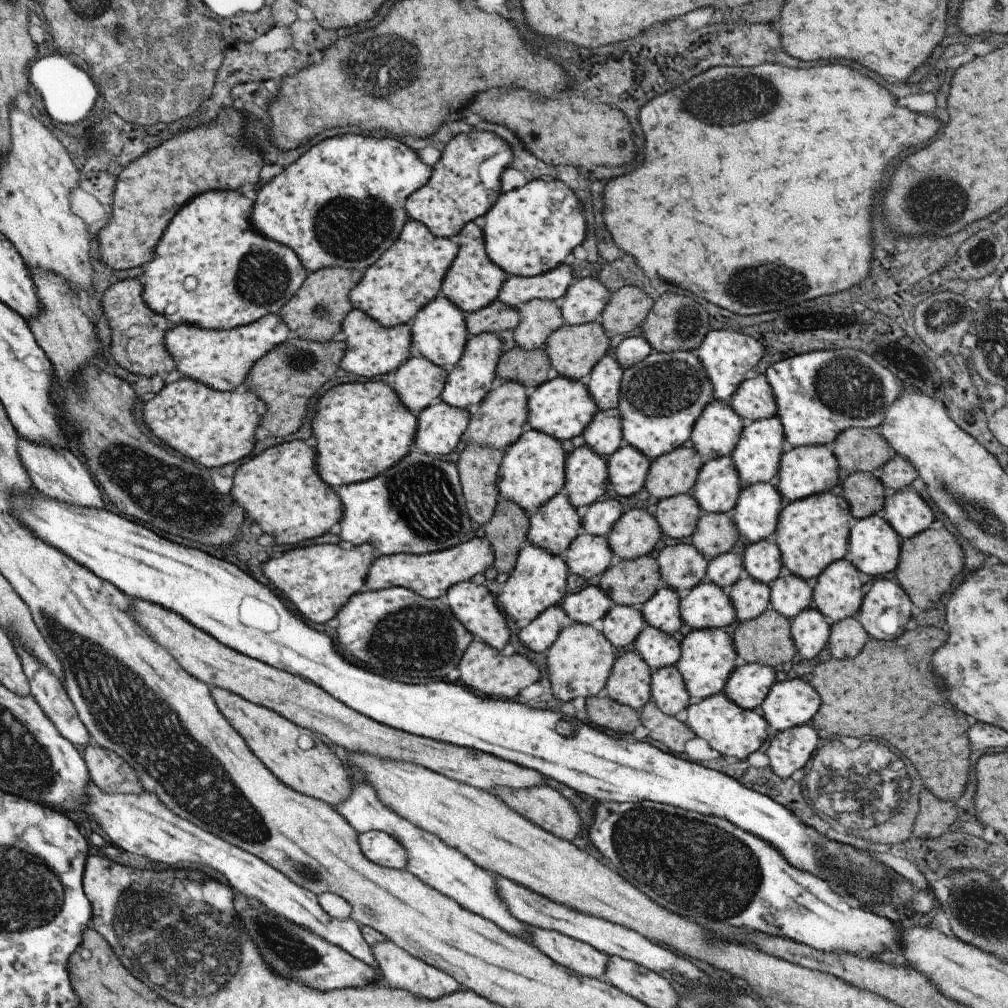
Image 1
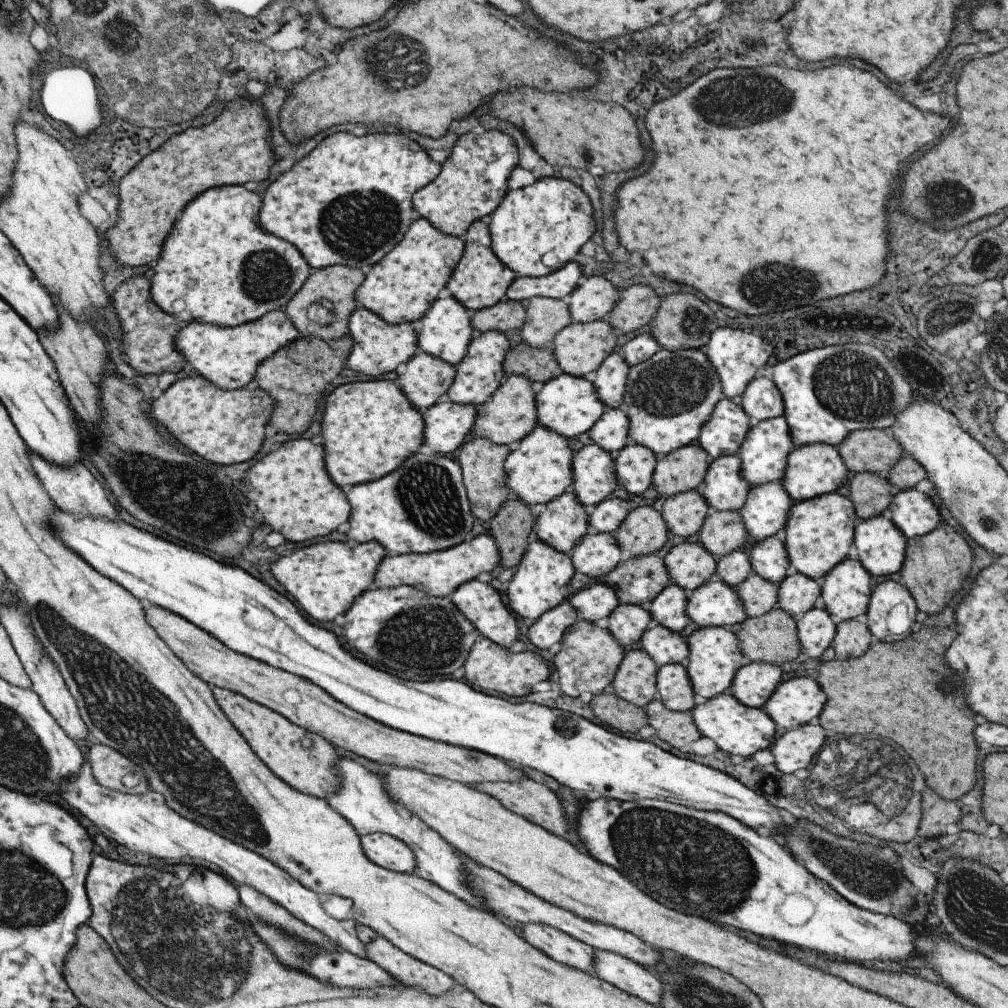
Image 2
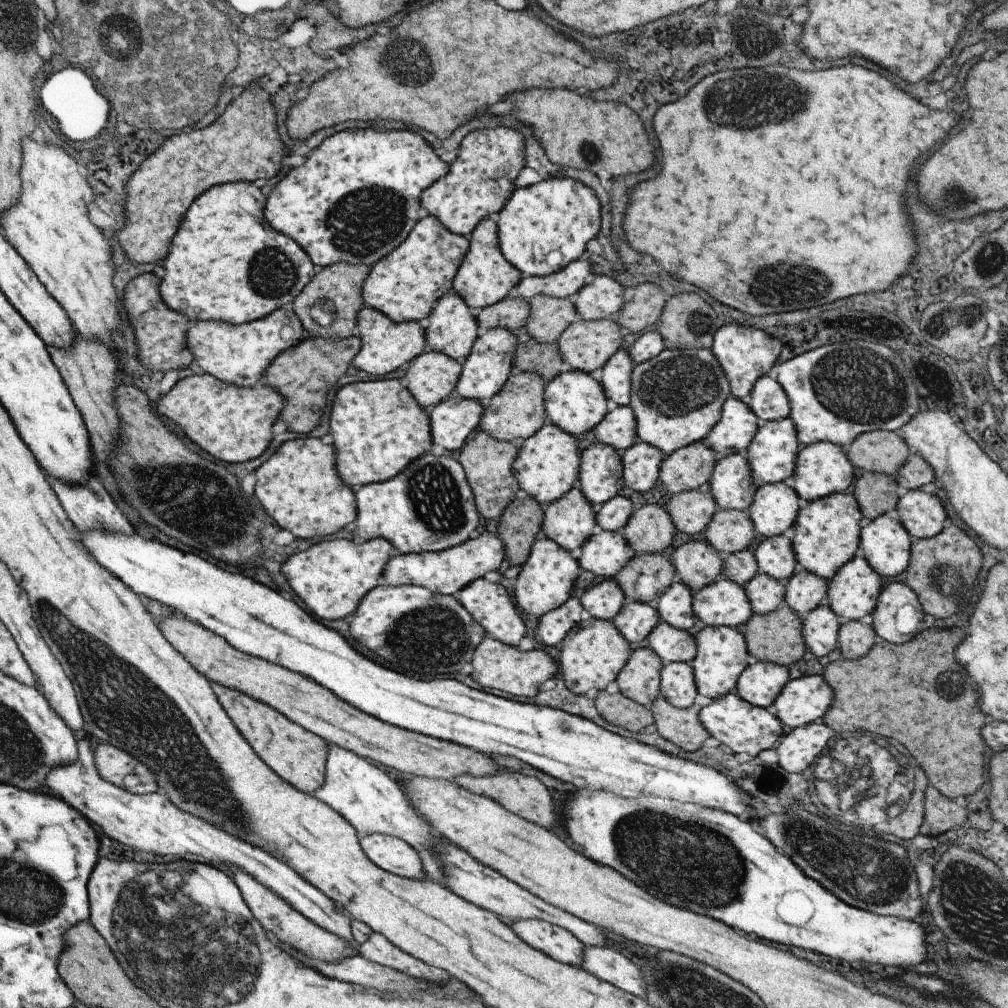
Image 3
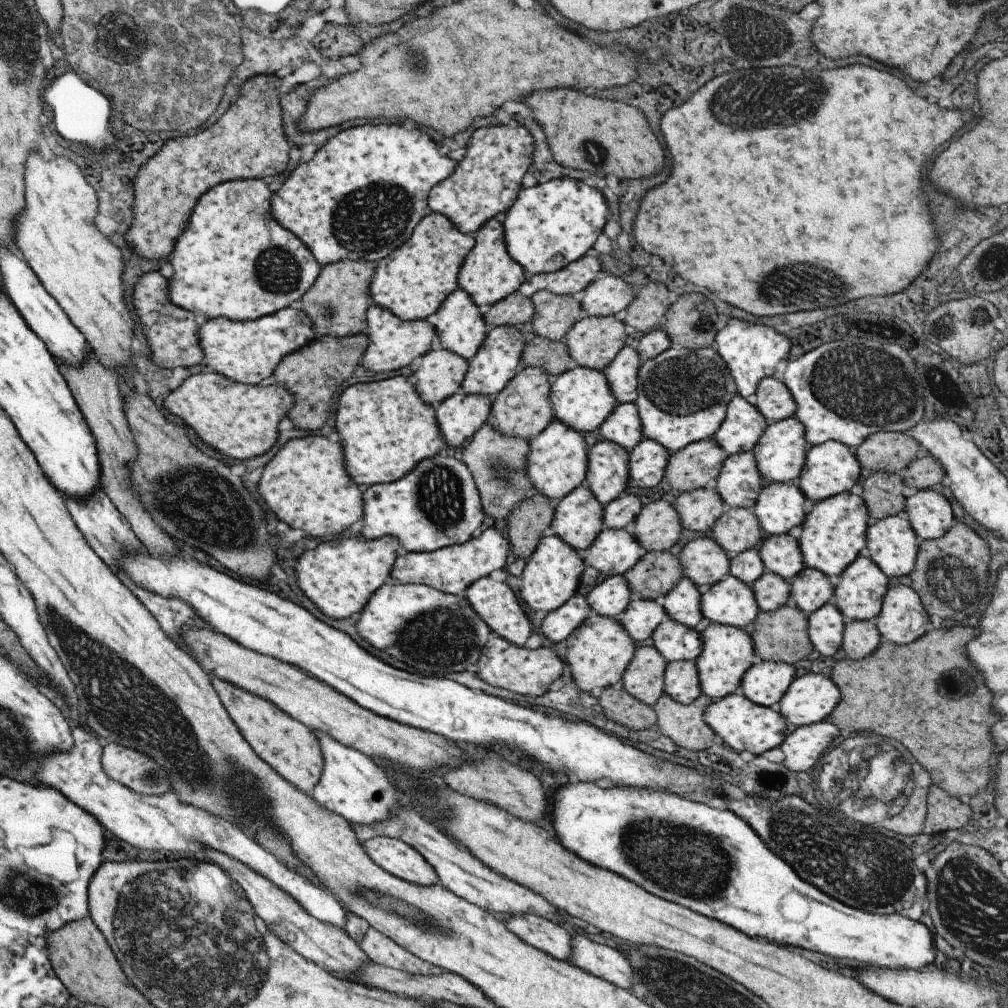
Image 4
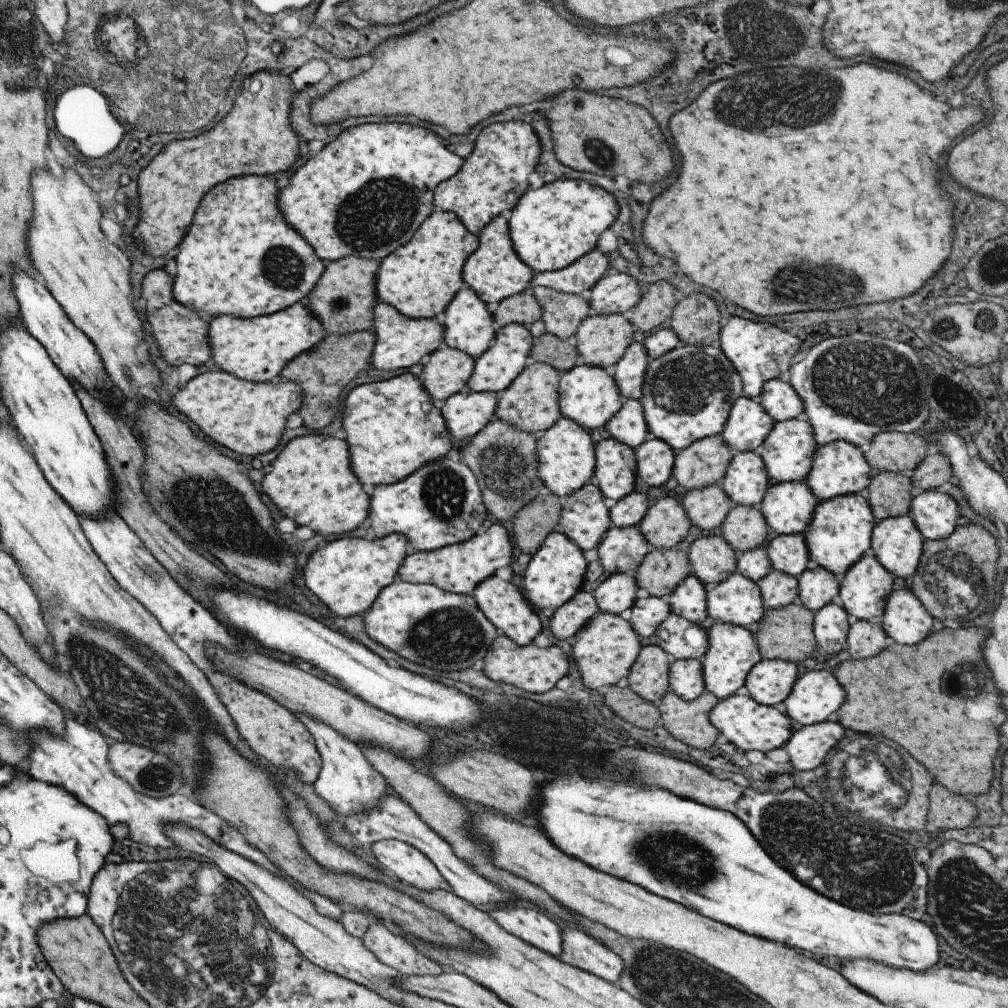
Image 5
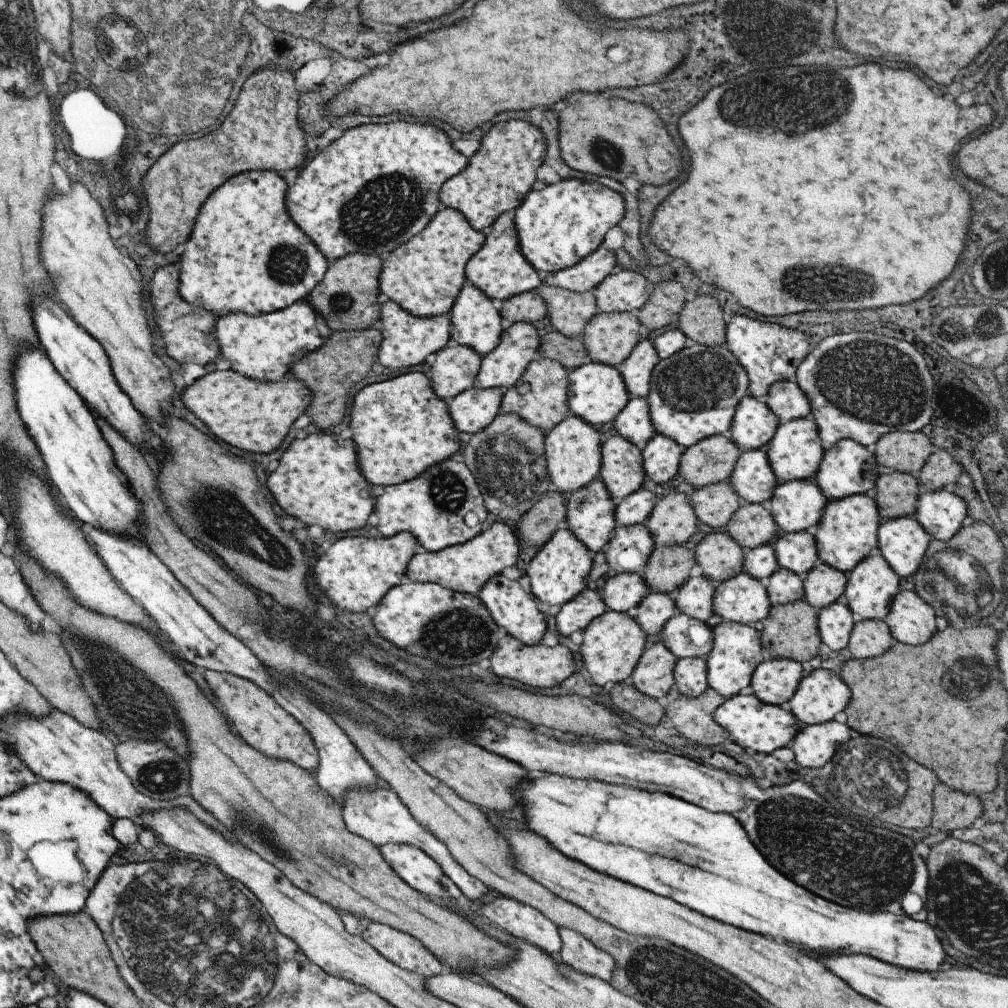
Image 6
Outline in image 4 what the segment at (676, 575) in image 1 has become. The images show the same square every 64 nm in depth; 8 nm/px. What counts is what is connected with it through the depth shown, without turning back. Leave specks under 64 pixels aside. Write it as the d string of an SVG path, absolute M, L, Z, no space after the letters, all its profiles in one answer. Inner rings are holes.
M699 537L687 542L676 555L682 576L687 576L699 593L706 590L729 572L727 552L711 537Z

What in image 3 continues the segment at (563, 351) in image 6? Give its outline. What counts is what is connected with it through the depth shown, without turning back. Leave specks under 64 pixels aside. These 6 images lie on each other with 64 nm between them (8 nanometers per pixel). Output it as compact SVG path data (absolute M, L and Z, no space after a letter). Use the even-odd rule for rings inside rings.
M532 339L517 345L511 362L513 362L513 373L535 372L545 383L563 370L558 344L535 342Z

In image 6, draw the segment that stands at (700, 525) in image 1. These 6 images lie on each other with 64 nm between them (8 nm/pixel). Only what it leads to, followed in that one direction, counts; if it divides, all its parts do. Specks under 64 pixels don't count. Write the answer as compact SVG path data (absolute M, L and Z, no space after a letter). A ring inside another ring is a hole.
M741 502L726 524L727 534L745 551L765 545L779 534L766 504Z

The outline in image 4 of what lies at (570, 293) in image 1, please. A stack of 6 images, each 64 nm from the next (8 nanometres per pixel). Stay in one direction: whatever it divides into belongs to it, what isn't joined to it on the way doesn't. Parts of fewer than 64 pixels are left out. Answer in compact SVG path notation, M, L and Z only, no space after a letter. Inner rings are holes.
M613 275L596 278L576 297L582 314L593 317L620 316L633 302L635 288Z

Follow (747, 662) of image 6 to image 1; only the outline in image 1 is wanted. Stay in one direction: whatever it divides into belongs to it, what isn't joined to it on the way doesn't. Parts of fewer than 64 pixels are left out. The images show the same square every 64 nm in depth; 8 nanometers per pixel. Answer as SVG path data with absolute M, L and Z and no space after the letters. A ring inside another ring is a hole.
M726 628L692 630L680 641L679 650L681 654L674 666L683 678L685 690L691 701L698 701L721 692L725 688L729 674L739 663L729 629Z

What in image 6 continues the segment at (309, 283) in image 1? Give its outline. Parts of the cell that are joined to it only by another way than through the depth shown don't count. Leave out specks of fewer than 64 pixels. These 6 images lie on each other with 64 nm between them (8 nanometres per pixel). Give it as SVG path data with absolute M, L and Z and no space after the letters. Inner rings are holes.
M346 254L330 261L323 278L310 291L307 299L332 331L353 331L377 327L382 293L379 272L383 257L375 254Z

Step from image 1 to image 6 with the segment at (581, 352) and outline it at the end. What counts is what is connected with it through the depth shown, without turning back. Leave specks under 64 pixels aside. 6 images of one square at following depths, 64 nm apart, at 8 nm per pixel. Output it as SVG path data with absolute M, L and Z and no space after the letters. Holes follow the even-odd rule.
M623 311L597 312L585 324L579 338L591 361L616 368L631 354L631 350L642 336L643 328L633 312Z

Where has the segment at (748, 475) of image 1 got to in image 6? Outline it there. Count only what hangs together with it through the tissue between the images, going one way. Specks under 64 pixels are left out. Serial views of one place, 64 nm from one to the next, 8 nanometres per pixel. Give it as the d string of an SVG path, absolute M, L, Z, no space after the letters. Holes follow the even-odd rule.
M810 415L805 418L796 418L783 424L778 423L775 434L766 444L765 454L767 454L768 464L773 470L773 476L779 483L793 480L807 480L817 474L819 462L823 458L823 446L817 434L815 420Z

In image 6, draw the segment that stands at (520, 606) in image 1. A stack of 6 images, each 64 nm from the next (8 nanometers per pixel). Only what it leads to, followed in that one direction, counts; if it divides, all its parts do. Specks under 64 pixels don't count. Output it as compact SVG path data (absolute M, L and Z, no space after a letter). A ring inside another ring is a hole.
M559 526L532 555L529 566L524 570L526 581L523 584L539 602L547 606L561 606L586 588L591 559L592 553L569 532L569 528Z

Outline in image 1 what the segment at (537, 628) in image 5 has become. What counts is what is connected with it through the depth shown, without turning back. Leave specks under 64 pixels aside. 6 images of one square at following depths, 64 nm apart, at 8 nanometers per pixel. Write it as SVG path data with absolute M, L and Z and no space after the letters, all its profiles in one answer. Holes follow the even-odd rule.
M469 580L458 582L451 585L451 588L445 592L443 600L447 608L451 610L451 614L455 616L455 620L463 624L463 628L473 636L473 641L481 640L483 644L497 651L505 648L511 634L506 624L505 614L496 604L495 596L493 597L483 584L477 585Z

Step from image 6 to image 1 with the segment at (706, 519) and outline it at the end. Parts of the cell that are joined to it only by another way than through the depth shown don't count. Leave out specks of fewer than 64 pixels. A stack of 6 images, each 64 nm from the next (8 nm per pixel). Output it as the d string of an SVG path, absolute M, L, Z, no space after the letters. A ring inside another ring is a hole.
M691 492L660 499L651 511L659 530L671 538L691 536L703 513Z

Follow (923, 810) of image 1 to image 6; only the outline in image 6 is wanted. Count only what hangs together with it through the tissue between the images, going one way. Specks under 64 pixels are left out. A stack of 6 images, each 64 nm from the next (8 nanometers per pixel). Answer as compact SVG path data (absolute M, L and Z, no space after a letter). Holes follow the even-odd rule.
M938 782L931 794L933 816L930 826L946 832L966 829L981 816L982 806L976 793L965 794Z

